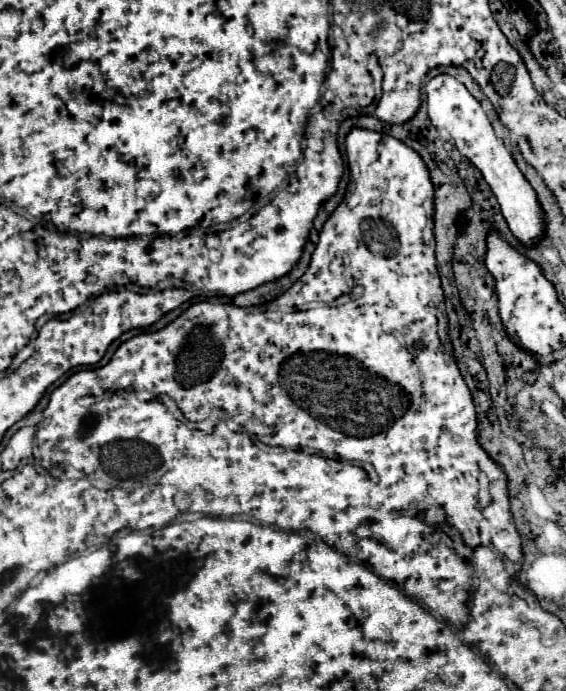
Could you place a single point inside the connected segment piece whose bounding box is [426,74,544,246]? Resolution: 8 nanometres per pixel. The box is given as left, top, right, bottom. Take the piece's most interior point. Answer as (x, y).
(451, 107)

